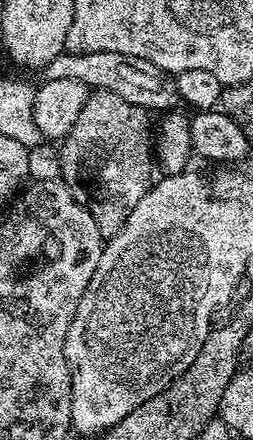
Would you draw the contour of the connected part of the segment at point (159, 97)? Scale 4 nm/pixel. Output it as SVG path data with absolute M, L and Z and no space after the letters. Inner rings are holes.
M95 50L95 54L75 54L63 51L43 70L45 80L71 78L71 82L83 82L91 90L102 88L111 94L119 94L119 98L131 102L146 110L168 113L179 104L176 79L164 72L159 66L147 62L143 58L135 58L131 54L115 54L115 50Z

